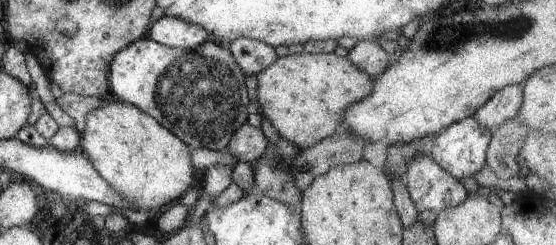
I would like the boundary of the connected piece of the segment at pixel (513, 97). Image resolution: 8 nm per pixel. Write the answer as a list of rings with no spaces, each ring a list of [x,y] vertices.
[[[523,84],[509,85],[496,92],[474,113],[473,118],[479,126],[495,130],[507,120],[515,119],[523,102]]]

